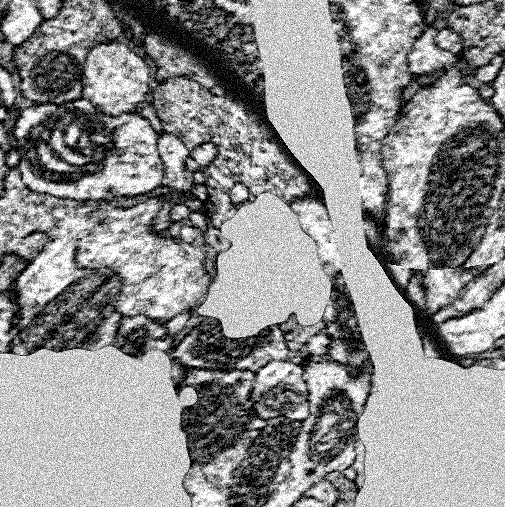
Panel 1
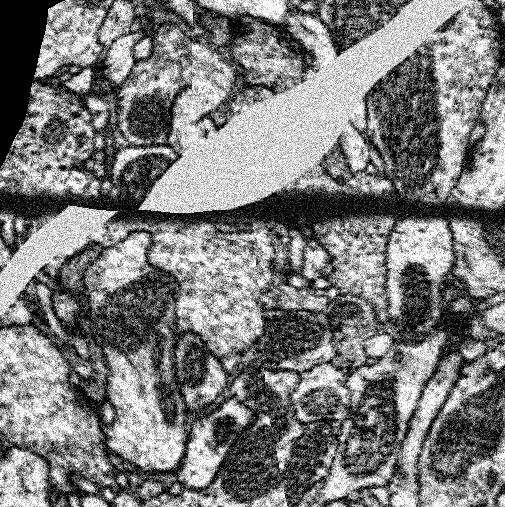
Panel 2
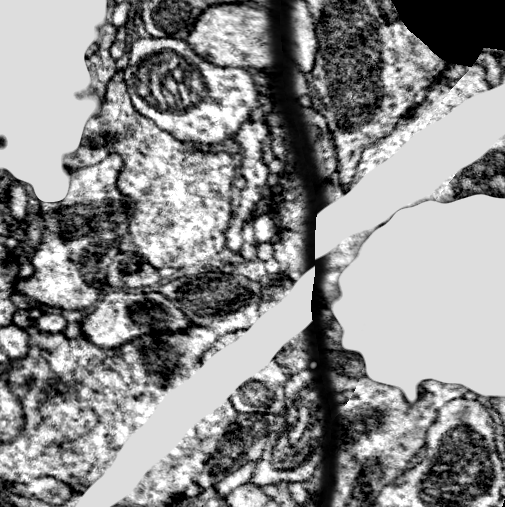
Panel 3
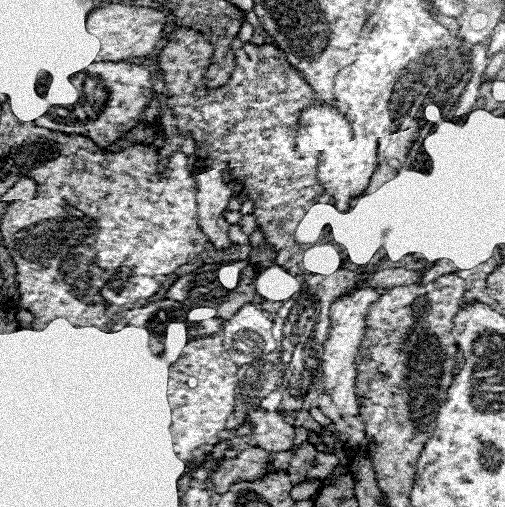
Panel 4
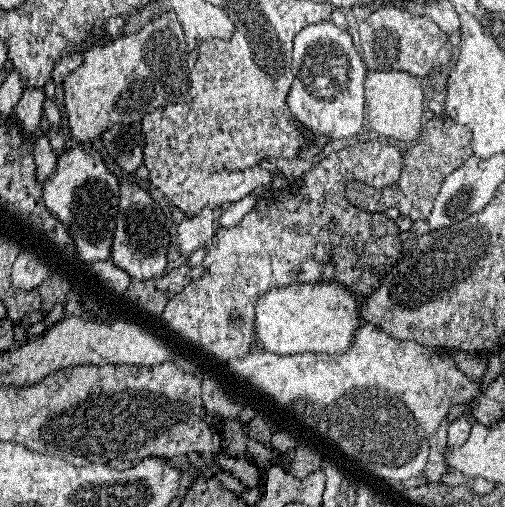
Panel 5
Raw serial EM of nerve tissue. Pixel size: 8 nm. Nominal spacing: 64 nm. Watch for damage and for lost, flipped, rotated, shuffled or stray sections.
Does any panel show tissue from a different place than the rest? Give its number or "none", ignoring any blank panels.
none

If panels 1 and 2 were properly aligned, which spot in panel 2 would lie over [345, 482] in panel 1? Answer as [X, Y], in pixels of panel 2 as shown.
[378, 502]

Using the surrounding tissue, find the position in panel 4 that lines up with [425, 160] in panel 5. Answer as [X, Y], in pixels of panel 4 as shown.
[191, 4]

